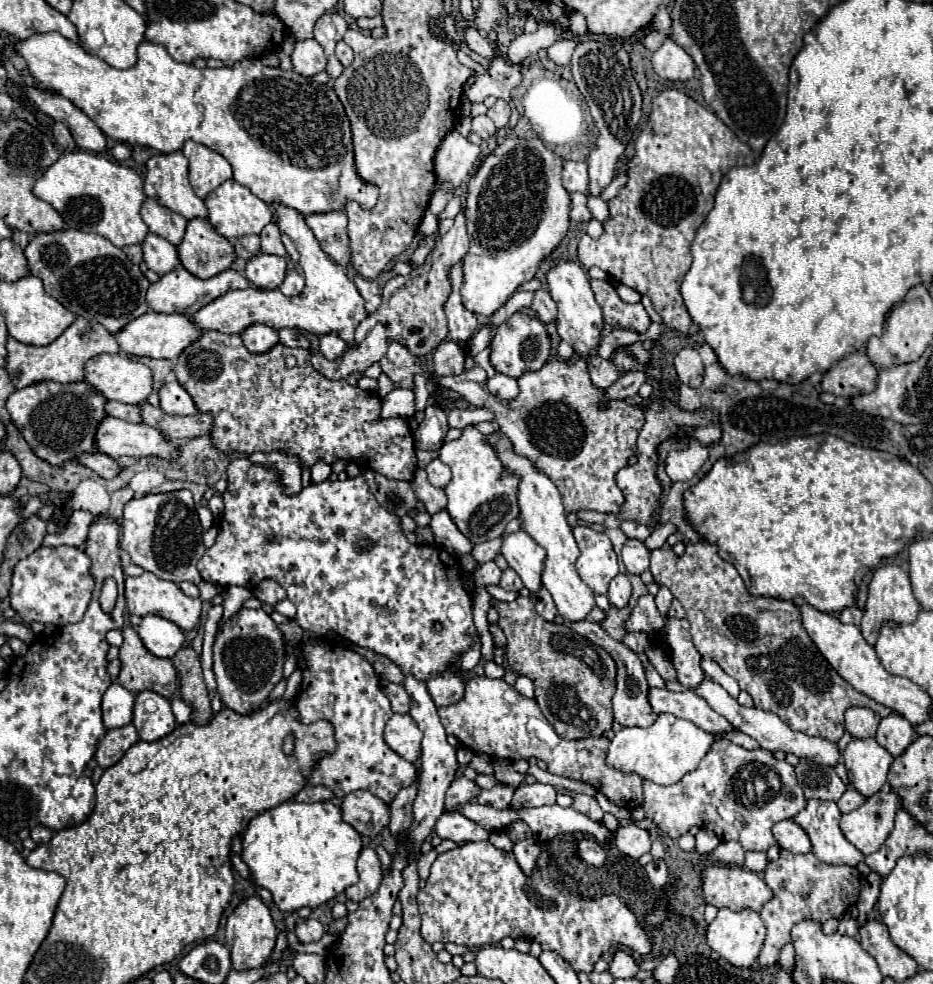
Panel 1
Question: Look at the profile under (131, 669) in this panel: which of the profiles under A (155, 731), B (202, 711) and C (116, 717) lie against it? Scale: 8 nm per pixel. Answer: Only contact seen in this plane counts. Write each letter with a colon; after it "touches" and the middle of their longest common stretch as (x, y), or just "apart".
A: touches (155, 693)
B: touches (177, 673)
C: touches (126, 688)

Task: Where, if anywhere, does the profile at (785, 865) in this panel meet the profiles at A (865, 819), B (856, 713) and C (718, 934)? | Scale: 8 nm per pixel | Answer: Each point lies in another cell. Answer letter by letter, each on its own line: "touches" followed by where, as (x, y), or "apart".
A: apart
B: apart
C: touches (764, 935)

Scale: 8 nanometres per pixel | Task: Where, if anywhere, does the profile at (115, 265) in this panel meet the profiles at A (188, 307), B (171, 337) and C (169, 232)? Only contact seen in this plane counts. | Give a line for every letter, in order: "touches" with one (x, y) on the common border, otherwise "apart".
A: touches (147, 298)
B: touches (131, 321)
C: apart

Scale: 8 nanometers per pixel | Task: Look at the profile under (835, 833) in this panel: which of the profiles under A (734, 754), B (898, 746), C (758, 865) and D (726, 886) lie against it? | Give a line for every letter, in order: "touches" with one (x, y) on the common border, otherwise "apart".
A: touches (801, 810)
B: apart
C: apart
D: apart

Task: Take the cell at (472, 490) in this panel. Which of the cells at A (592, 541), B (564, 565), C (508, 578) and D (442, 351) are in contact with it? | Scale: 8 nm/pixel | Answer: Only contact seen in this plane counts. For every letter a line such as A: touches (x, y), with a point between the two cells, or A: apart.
A: apart
B: touches (506, 473)
C: apart
D: apart

